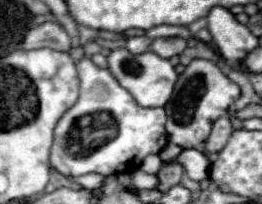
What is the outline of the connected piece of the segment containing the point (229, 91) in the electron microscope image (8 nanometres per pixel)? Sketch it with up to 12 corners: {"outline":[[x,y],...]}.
{"outline":[[195,59],[165,105],[169,141],[199,149],[239,87]]}

